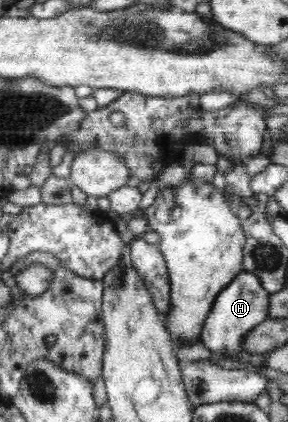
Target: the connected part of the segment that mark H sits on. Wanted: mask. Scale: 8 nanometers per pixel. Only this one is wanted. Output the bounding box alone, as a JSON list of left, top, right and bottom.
[200,271,271,357]

